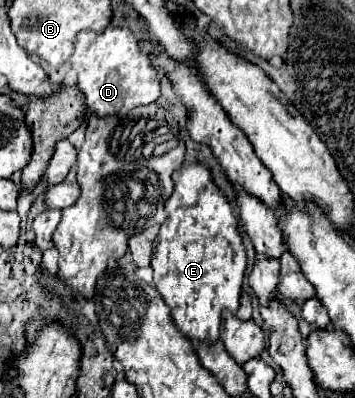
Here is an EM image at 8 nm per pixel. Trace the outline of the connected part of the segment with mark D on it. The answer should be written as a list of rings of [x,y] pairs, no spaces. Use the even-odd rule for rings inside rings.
[[[107,28],[101,34],[81,32],[75,40],[75,50],[71,56],[71,66],[77,70],[77,88],[83,94],[85,106],[97,114],[99,118],[105,116],[125,116],[129,110],[137,106],[147,106],[159,98],[159,76],[157,70],[151,66],[147,54],[139,50],[137,38],[125,28]]]

